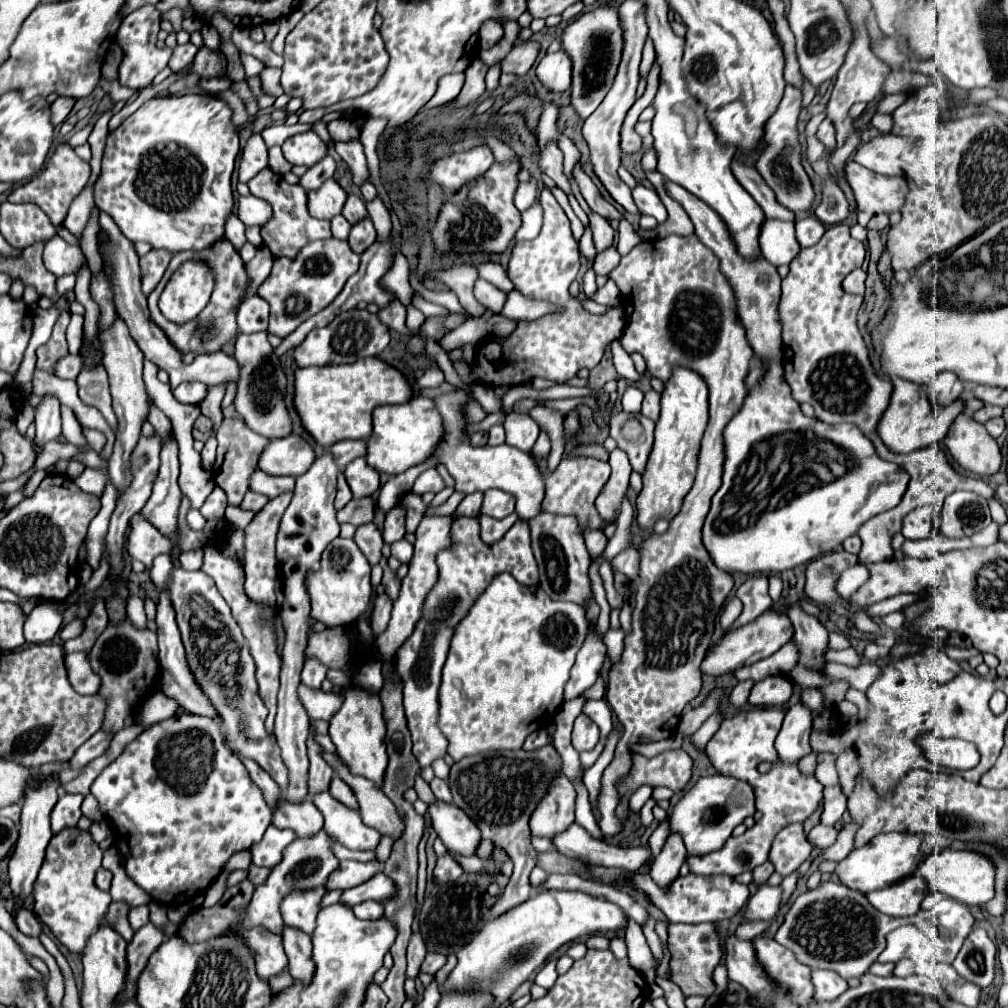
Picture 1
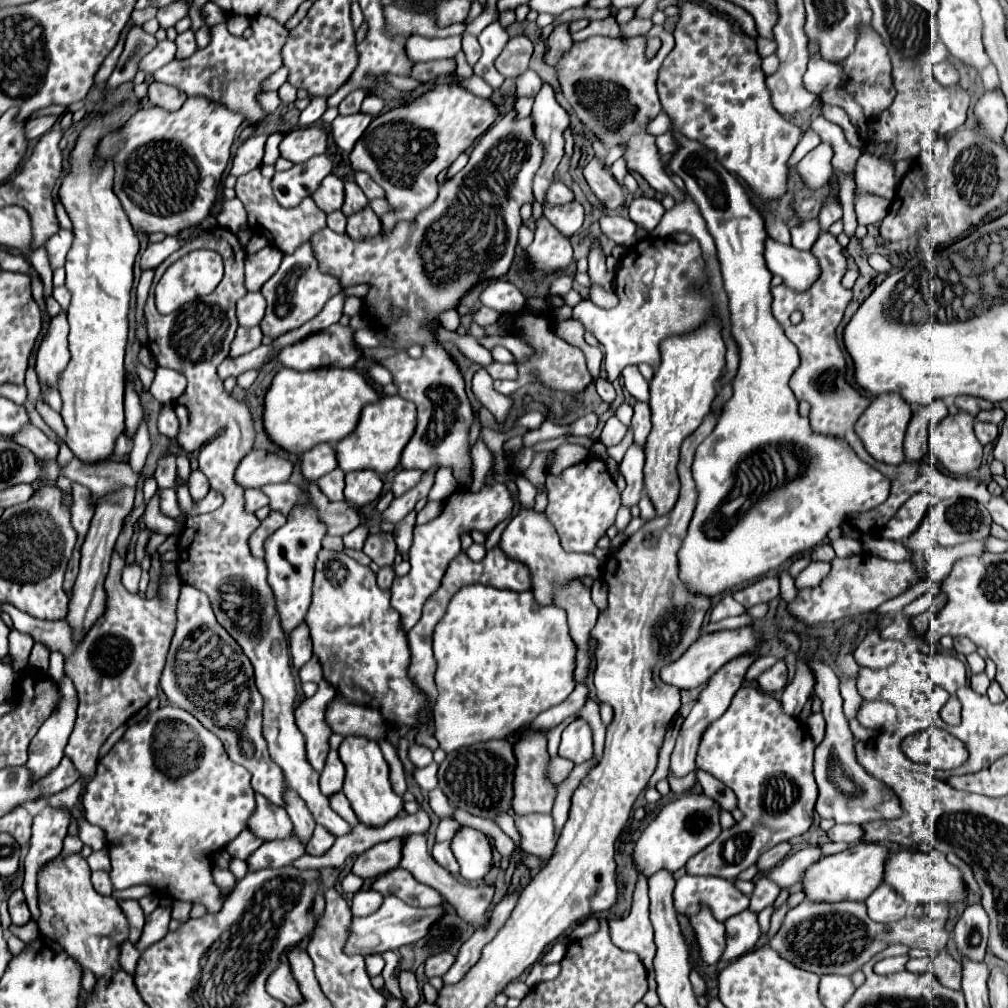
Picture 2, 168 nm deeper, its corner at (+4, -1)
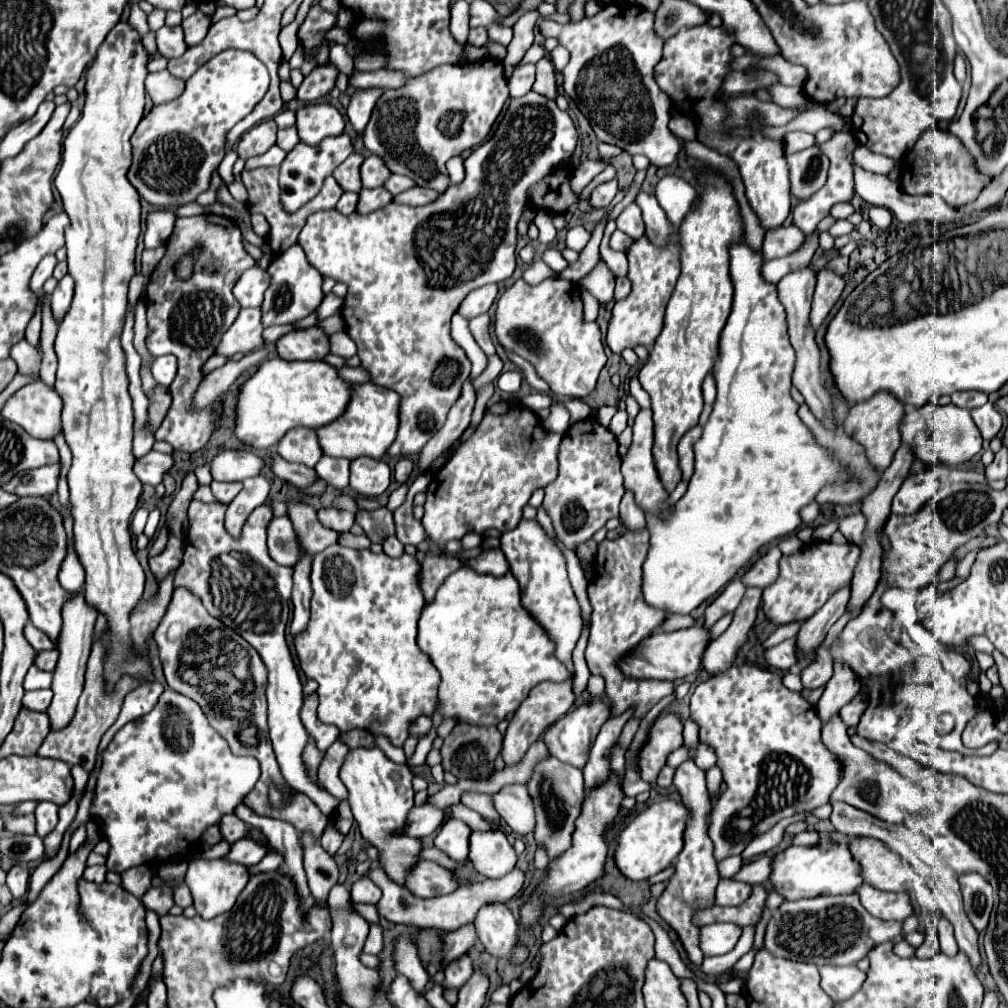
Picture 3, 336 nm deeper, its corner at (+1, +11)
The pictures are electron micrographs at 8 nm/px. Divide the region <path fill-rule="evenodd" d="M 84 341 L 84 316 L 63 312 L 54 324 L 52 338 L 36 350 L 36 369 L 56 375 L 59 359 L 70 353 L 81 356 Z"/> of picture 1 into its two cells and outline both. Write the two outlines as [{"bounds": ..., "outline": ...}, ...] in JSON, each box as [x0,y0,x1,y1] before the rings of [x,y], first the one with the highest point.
[{"bounds":[36,311,70,375],"outline":[[[70,311],[63,312],[57,318],[52,330],[52,338],[36,350],[36,369],[46,374],[56,375],[56,363],[59,362],[59,359],[70,354],[66,340],[66,330],[69,327],[70,318]]]},{"bounds":[66,313,84,356],"outline":[[[71,313],[69,327],[66,330],[68,349],[74,356],[81,356],[84,345],[84,316]]]}]

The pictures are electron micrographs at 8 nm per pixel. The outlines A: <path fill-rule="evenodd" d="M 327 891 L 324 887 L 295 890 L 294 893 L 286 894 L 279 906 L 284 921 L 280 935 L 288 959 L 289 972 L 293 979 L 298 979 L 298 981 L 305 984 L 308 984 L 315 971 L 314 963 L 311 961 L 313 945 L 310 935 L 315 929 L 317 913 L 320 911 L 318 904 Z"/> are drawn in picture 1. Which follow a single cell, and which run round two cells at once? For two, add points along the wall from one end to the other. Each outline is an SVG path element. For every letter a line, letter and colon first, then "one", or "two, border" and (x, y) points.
A: two, border (284, 924), (298, 927), (310, 934)

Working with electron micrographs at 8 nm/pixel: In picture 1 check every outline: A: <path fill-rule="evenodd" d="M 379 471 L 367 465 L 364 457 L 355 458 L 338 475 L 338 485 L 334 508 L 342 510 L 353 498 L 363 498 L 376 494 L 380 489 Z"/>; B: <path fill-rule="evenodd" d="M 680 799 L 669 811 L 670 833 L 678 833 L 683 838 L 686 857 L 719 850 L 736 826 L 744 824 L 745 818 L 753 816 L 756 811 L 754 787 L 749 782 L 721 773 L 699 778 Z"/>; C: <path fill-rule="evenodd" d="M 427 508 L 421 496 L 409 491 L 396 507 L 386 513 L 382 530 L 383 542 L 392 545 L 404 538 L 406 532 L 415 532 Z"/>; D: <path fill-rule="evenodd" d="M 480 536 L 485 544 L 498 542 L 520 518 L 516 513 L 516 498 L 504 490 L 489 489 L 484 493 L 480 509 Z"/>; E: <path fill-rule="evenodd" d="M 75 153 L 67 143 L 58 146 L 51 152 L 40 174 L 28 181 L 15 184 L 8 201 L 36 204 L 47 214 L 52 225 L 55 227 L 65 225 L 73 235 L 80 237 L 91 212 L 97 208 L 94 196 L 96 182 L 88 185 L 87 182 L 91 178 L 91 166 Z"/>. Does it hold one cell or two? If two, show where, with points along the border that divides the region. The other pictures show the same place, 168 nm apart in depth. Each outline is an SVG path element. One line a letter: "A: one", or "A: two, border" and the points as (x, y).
A: two, border (340, 472), (343, 474), (353, 497)
B: one
C: two, border (398, 505), (403, 509), (406, 531)
D: two, border (515, 511), (500, 518), (485, 514), (481, 515)
E: two, border (88, 185), (69, 205), (64, 217), (64, 224)

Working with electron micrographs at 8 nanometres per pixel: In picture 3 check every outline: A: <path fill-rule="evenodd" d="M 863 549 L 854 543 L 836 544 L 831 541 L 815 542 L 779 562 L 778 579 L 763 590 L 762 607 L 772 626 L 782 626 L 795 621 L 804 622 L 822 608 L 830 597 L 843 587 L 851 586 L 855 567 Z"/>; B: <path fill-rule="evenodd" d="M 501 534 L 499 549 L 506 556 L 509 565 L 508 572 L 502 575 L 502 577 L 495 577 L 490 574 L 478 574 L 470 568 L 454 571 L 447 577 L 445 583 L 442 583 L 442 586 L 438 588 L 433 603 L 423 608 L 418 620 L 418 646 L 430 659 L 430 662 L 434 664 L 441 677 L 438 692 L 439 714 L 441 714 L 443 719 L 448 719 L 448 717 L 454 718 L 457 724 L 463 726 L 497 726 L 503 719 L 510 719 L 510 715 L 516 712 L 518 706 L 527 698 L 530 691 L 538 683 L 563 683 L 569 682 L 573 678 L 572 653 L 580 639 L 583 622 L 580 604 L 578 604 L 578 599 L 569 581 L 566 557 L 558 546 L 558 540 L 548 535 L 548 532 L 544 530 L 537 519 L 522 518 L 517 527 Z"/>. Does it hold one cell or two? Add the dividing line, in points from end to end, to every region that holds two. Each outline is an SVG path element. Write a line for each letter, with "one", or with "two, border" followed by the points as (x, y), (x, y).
A: one
B: two, border (508, 572), (518, 583), (521, 604), (534, 616), (556, 643), (556, 655), (571, 671)

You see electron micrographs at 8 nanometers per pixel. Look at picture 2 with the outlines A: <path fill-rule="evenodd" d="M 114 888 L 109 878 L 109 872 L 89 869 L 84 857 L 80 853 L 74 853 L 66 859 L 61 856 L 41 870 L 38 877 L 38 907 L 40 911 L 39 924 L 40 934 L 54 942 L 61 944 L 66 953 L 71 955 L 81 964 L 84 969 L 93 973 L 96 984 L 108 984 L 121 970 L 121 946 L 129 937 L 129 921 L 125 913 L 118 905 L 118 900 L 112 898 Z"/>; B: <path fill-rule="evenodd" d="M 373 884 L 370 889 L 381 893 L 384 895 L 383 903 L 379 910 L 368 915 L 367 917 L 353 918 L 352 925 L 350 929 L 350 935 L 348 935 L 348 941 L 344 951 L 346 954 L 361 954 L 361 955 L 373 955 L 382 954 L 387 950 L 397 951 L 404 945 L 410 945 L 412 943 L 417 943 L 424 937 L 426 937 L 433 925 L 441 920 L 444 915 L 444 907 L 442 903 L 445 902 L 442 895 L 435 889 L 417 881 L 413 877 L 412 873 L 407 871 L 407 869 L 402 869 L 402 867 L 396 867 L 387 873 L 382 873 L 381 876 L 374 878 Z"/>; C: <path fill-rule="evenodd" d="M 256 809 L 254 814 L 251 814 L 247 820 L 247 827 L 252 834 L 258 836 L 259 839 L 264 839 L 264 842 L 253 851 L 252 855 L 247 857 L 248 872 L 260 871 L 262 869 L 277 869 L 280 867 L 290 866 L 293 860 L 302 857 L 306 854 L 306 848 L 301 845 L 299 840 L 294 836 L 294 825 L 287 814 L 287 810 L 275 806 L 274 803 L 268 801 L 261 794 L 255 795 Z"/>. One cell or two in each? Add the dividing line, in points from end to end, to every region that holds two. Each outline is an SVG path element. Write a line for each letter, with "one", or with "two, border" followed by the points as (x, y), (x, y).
A: two, border (92, 872), (89, 877), (91, 885), (101, 894), (111, 896)
B: two, border (384, 896), (392, 894), (413, 906), (441, 906)
C: two, border (294, 837), (290, 839), (266, 840), (264, 842)

